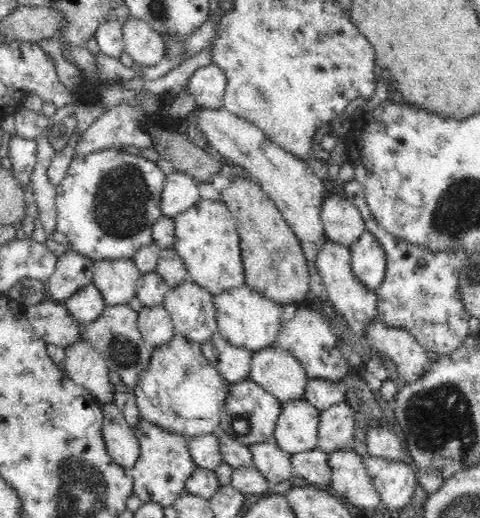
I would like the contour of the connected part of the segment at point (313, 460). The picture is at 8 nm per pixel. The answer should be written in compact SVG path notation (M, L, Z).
M318 448L291 454L294 477L309 481L310 485L331 483L331 467L328 454Z

